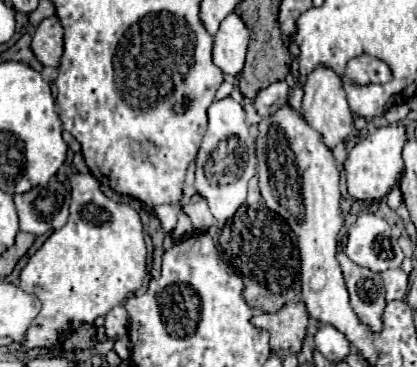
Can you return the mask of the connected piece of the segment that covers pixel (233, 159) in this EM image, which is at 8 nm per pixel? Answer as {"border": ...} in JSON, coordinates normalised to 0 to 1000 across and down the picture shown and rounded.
{"border":[[[552,262],[537,272],[518,272],[499,294],[499,354],[489,365],[475,431],[470,431],[470,523],[494,545],[508,589],[530,619],[556,597],[566,572],[590,545],[590,507],[600,485],[585,485],[590,458],[600,452],[609,387],[600,371],[600,349],[590,338],[590,311],[580,289]]]}

